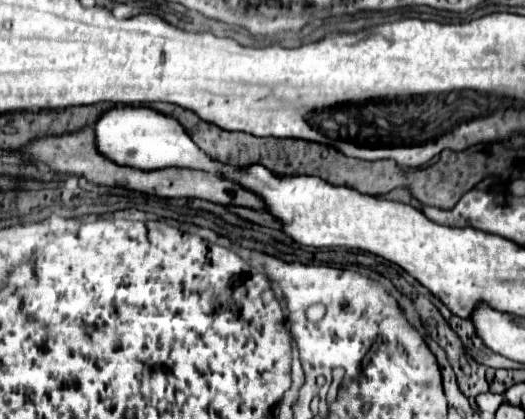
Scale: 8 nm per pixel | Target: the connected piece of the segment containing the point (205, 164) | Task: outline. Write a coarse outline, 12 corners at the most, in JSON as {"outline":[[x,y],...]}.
{"outline":[[147,106],[93,126],[109,160],[141,170],[221,170],[183,126]]}

